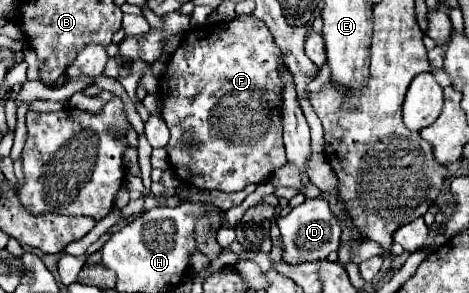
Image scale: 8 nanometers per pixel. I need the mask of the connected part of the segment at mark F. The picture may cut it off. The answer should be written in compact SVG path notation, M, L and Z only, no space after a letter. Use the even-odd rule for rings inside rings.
M237 16L231 22L217 22L195 28L185 34L181 46L173 52L167 72L161 78L161 116L167 122L171 140L165 146L173 174L183 182L205 190L237 192L247 184L267 182L275 170L285 166L283 146L283 80L279 68L283 64L283 50L275 44L271 32L263 20L249 16ZM193 130L199 138L197 148L185 148L181 134Z

